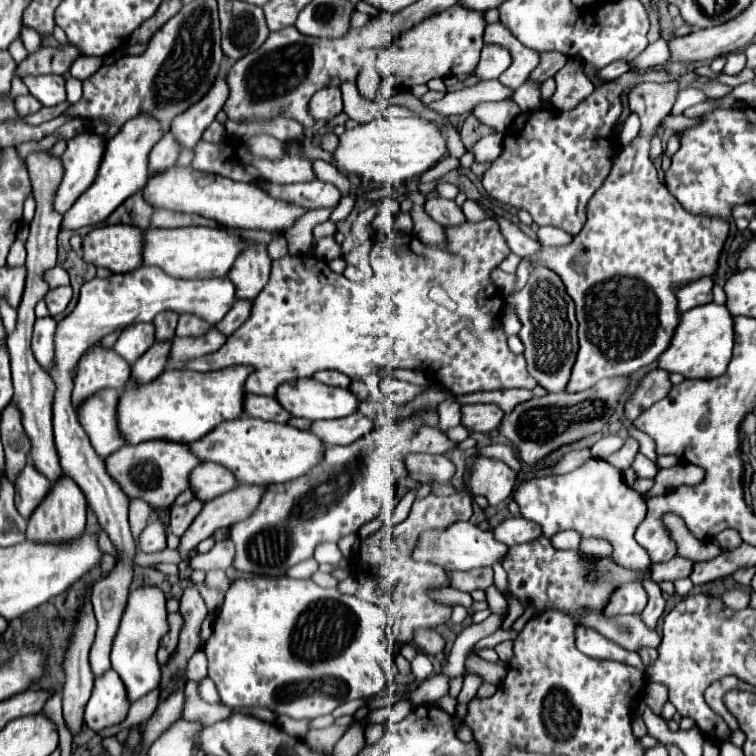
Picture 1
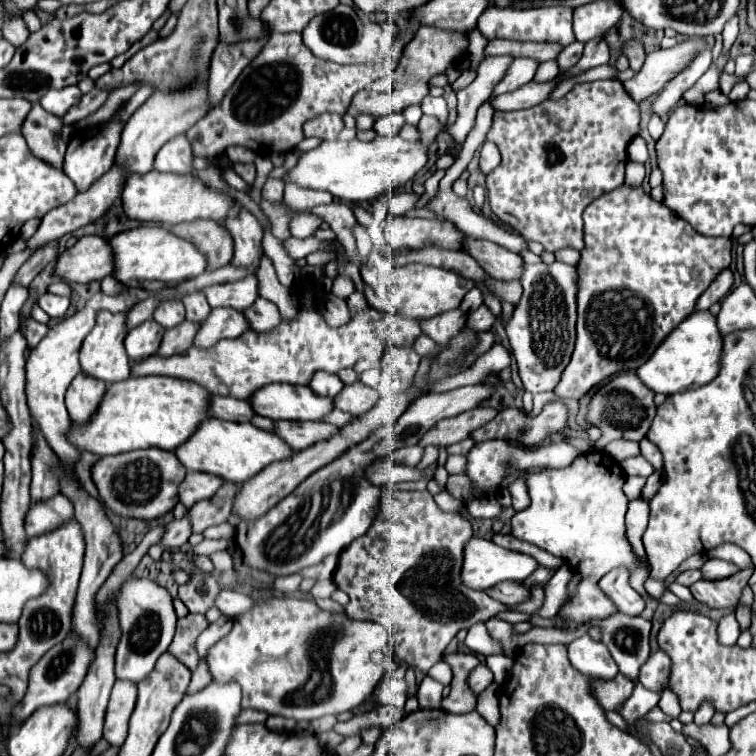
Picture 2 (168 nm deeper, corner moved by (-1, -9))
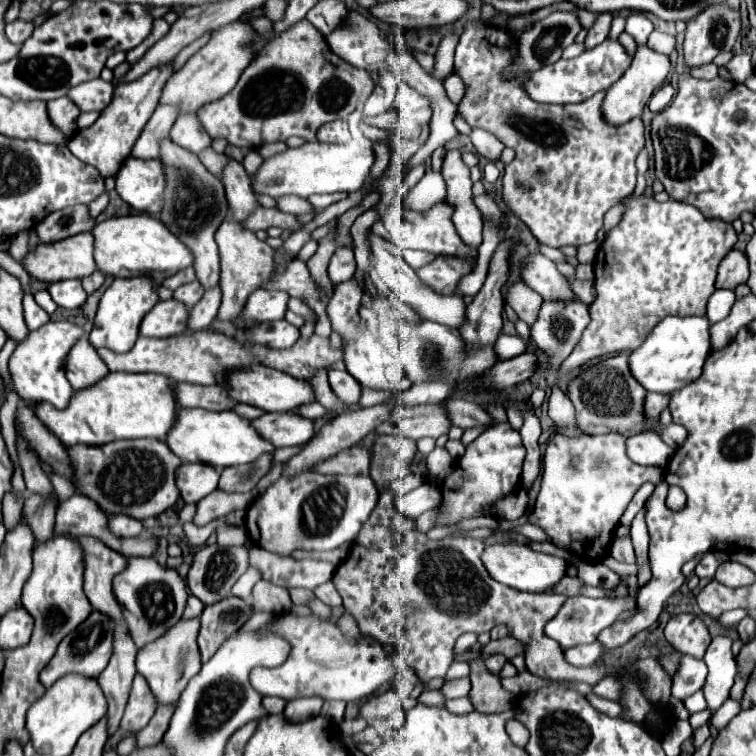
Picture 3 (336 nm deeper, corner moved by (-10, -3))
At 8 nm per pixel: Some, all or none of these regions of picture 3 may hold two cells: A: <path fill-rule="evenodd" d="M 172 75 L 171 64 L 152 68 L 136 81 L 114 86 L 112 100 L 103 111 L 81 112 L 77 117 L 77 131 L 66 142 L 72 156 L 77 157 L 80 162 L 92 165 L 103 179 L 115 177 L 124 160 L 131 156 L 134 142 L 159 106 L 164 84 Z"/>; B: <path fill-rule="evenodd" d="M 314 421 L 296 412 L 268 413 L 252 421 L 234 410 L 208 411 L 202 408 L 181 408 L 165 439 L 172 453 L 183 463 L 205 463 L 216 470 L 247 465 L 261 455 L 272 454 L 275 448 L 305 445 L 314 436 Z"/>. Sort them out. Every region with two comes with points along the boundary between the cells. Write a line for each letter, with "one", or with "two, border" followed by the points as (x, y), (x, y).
A: two, border (100, 112), (91, 124), (77, 130)
B: two, border (251, 421), (251, 425), (274, 448)

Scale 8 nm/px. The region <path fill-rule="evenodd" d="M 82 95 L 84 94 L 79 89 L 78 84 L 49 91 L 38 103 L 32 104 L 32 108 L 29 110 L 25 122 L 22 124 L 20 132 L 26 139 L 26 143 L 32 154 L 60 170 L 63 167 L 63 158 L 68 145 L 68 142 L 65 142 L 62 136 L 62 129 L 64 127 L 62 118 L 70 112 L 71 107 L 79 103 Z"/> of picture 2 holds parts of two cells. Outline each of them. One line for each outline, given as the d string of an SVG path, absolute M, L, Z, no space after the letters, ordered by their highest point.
M75 84L63 89L49 91L38 103L45 111L63 118L70 112L71 107L79 103L82 95L84 94L79 89L78 84Z
M35 103L32 104L20 132L32 154L62 170L68 145L62 136L63 127L62 117L52 115L42 109L41 104Z

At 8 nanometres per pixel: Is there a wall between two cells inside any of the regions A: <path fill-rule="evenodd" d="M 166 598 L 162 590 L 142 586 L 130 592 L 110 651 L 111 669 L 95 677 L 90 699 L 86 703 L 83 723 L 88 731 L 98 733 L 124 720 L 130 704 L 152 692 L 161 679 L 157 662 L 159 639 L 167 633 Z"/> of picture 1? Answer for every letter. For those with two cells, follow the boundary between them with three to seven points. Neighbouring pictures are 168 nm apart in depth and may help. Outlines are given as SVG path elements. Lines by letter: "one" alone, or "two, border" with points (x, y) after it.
A: two, border (111, 669), (117, 674), (126, 688), (126, 699), (130, 703)

